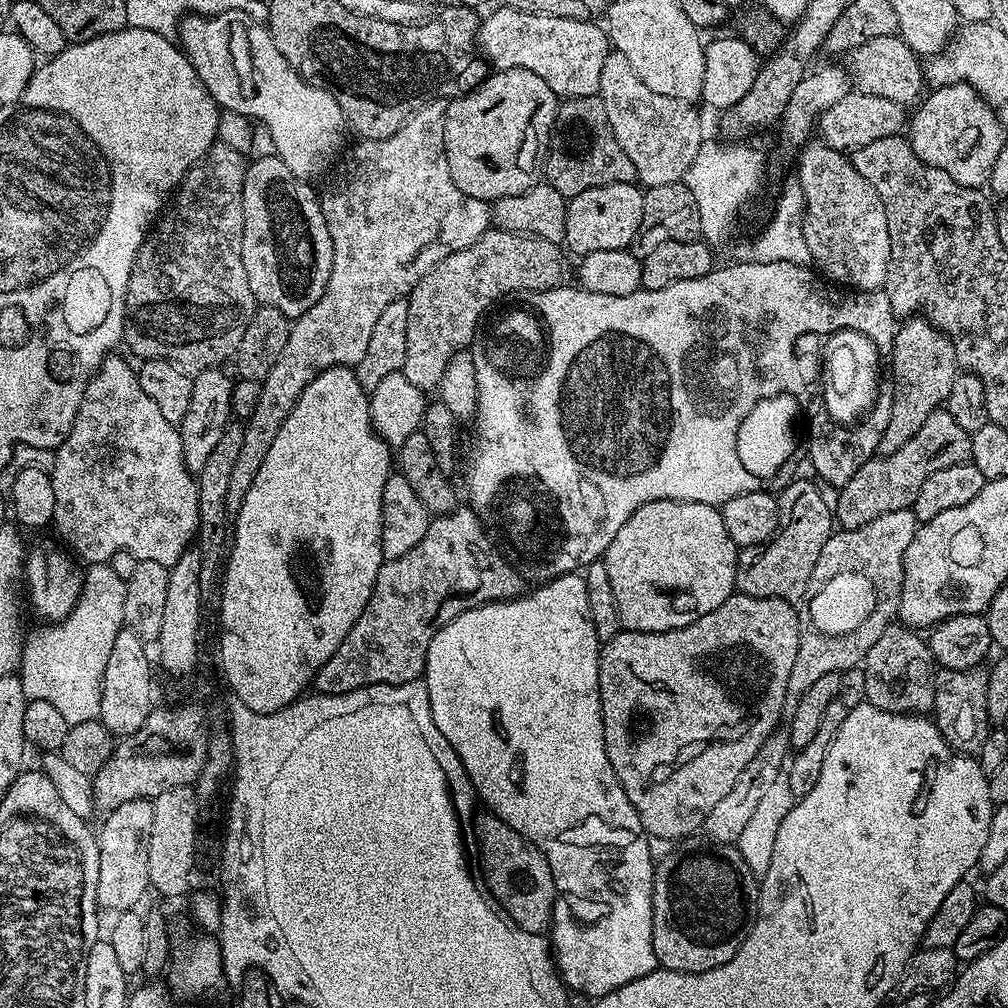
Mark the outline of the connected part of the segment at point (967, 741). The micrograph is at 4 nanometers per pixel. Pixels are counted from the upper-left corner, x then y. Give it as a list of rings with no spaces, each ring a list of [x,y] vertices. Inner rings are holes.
[[[983,667],[940,668],[934,682],[934,706],[932,712],[938,730],[955,752],[978,754],[986,734],[990,730],[990,721],[986,714],[987,671]]]

